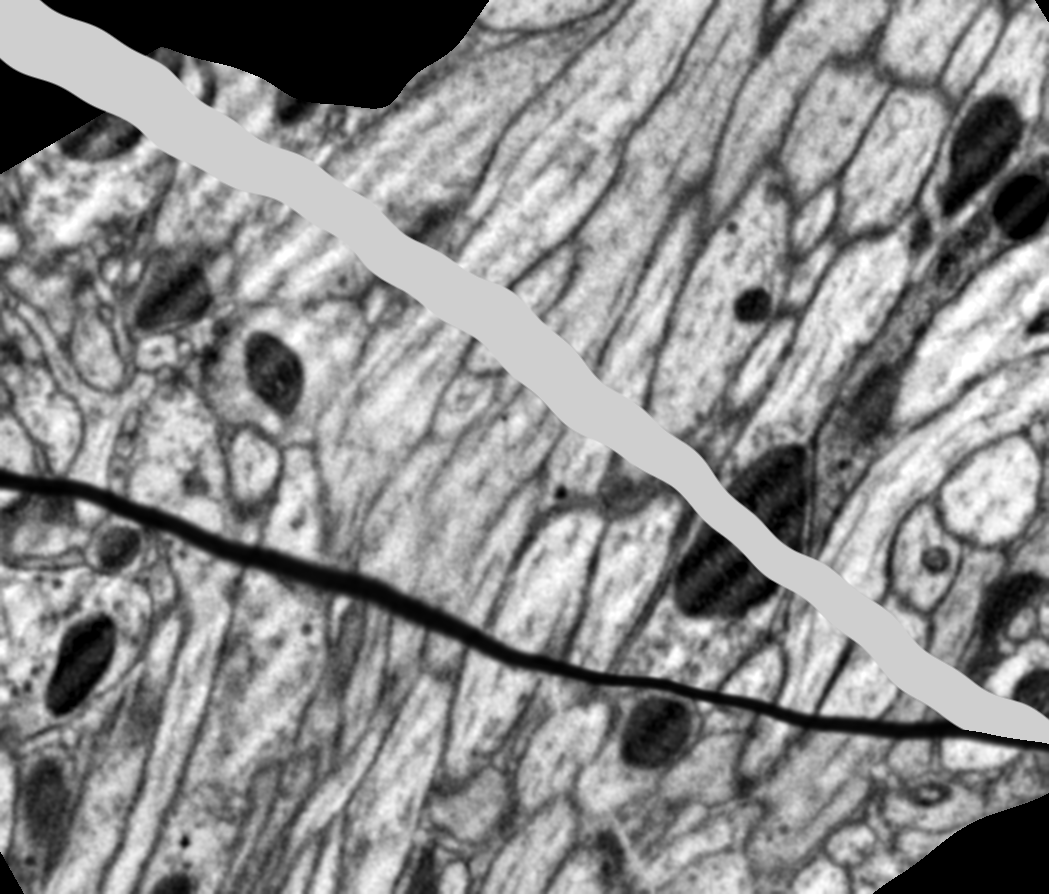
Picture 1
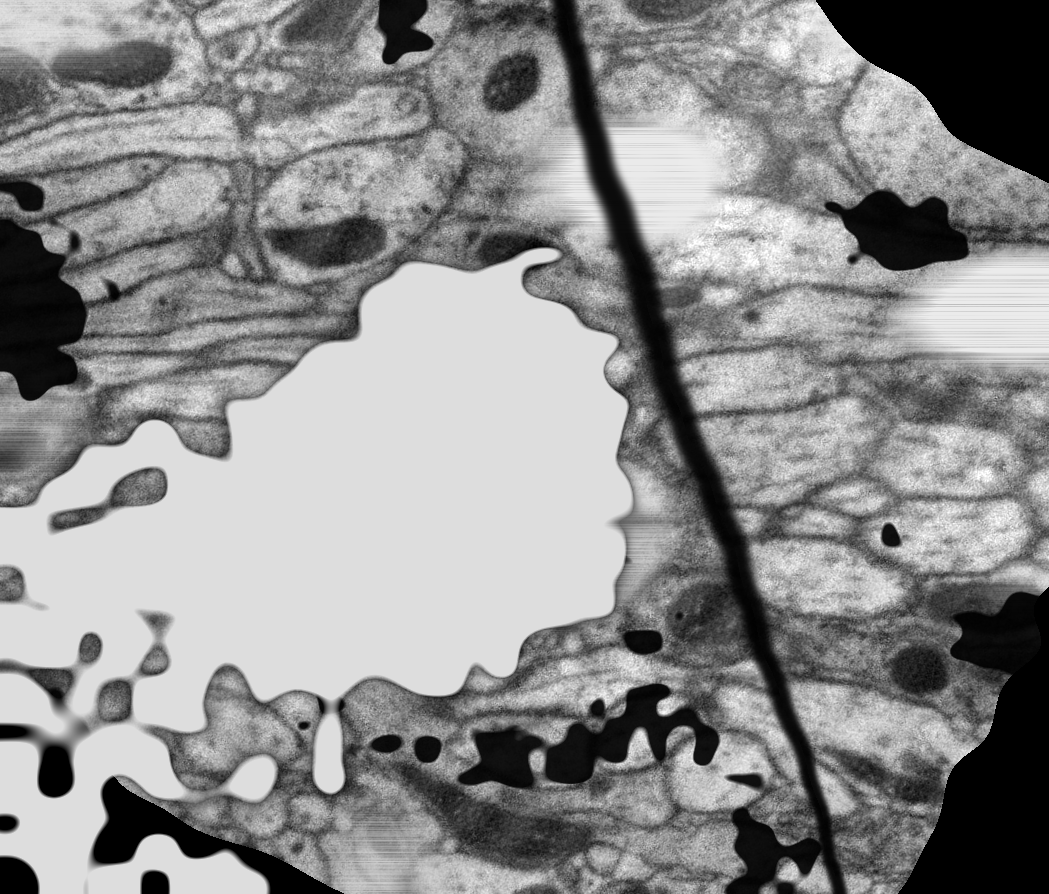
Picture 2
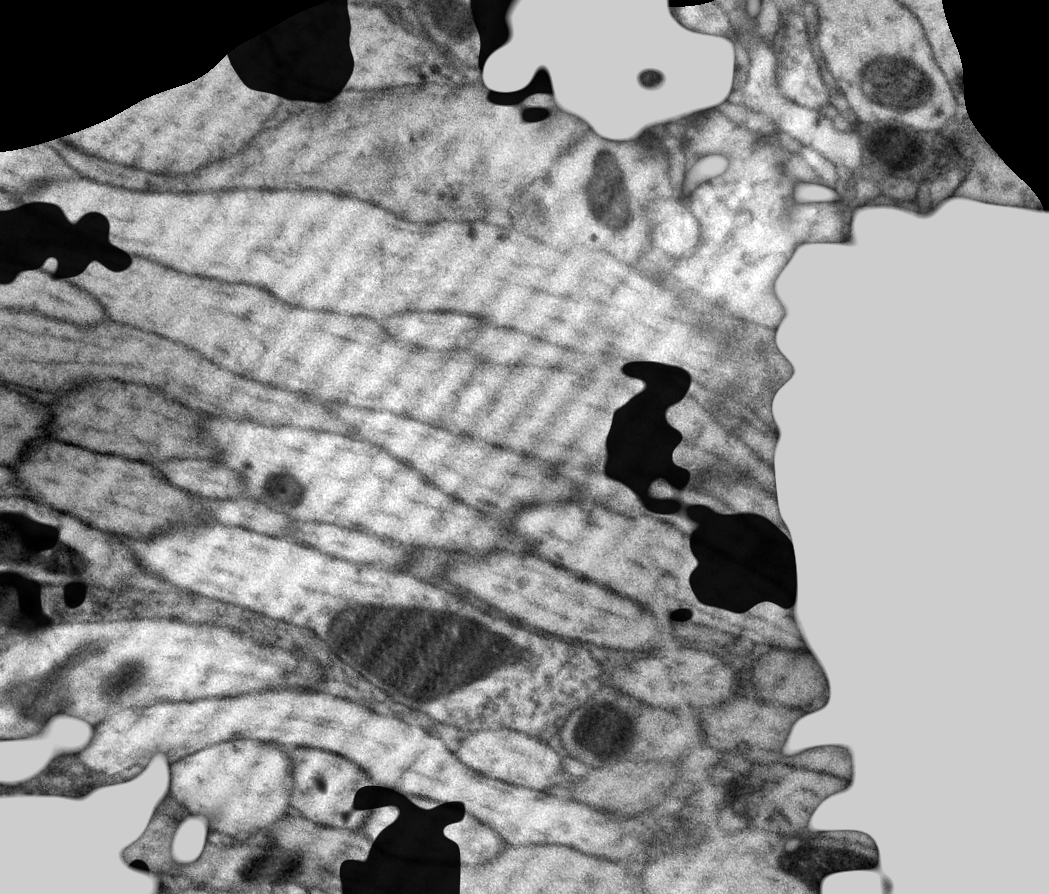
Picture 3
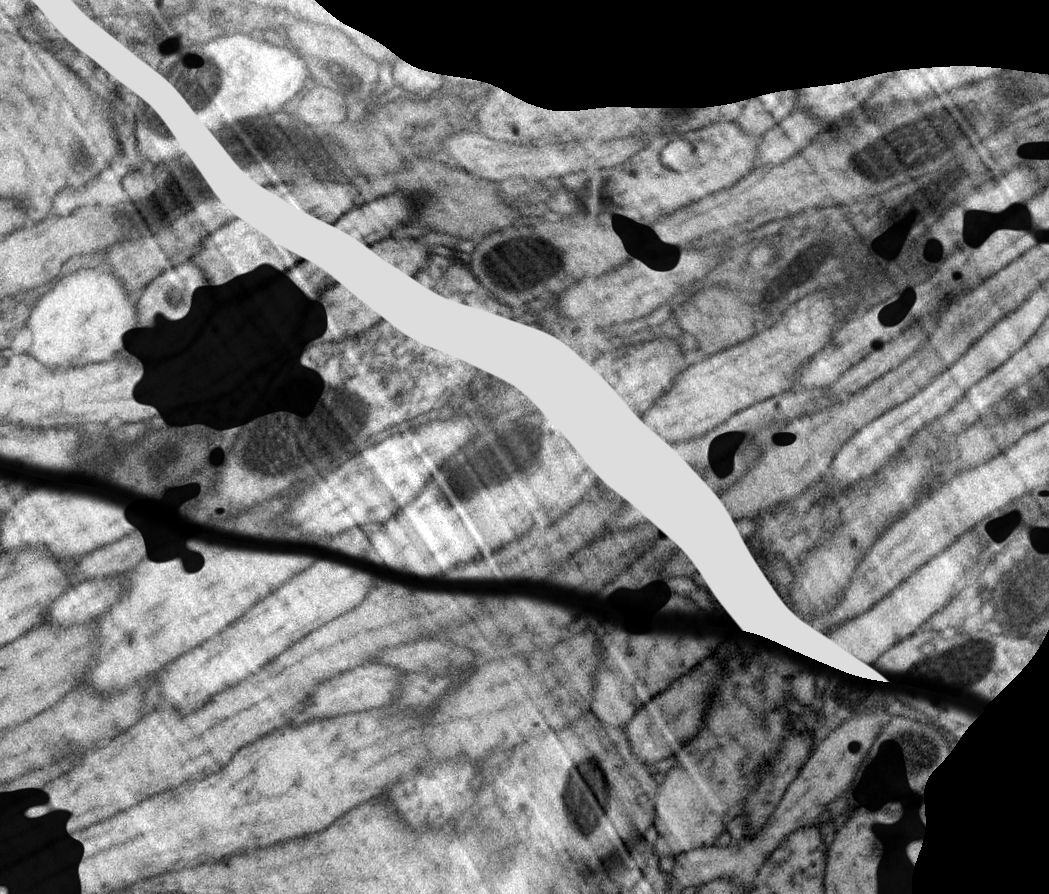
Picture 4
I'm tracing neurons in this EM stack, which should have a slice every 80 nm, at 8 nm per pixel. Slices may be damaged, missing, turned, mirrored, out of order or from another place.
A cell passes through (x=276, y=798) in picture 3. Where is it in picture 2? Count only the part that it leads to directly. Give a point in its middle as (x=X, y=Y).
(x=716, y=771)

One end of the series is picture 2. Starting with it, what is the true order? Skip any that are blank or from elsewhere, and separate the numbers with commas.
2, 4, 1, 3

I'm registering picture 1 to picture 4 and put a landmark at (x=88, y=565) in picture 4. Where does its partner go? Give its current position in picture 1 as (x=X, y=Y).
(x=843, y=224)

